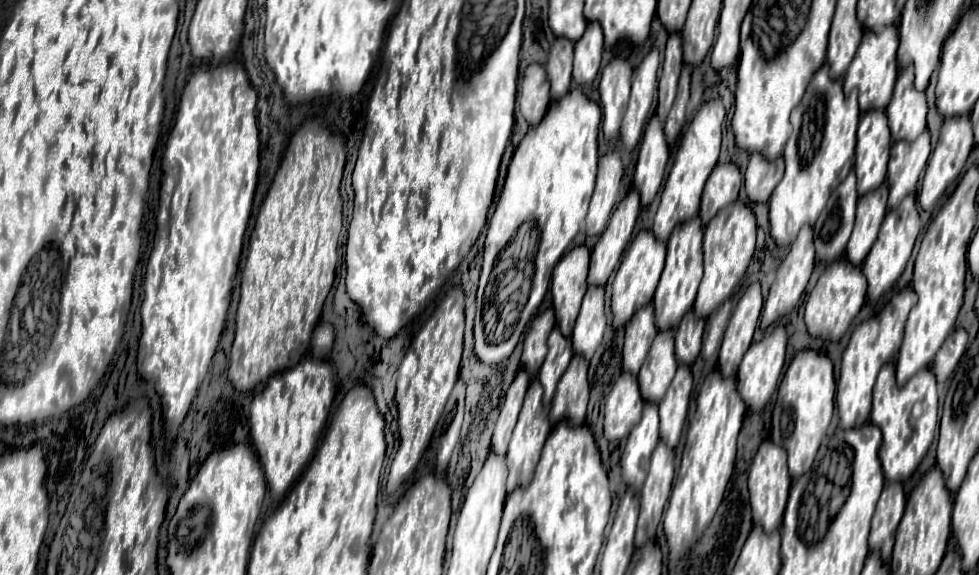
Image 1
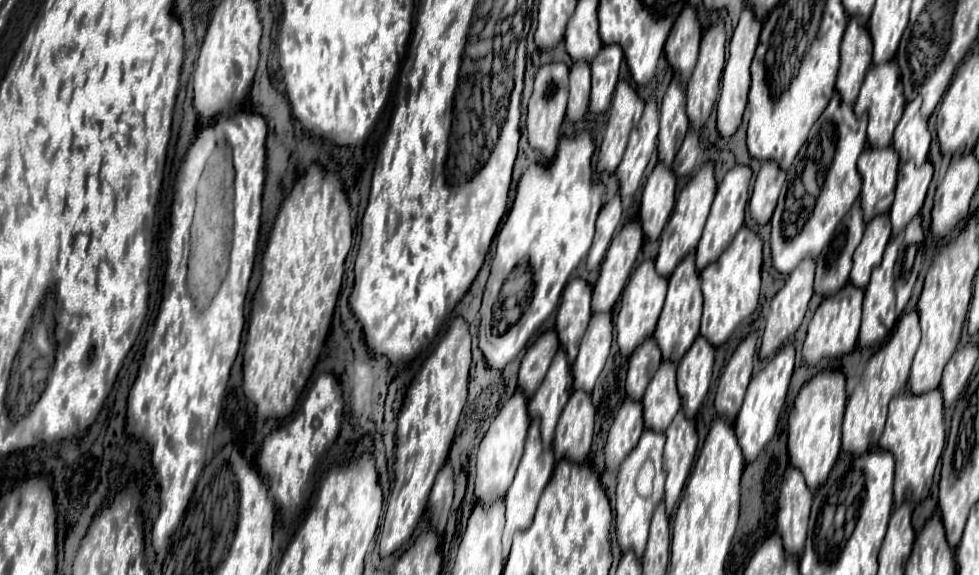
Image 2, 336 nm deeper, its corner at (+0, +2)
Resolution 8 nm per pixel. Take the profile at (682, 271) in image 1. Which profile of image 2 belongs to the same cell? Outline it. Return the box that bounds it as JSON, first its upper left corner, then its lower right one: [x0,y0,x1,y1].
[654,253,702,363]

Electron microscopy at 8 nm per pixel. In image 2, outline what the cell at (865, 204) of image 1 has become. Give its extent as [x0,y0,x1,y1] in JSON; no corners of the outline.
[850,213,892,289]

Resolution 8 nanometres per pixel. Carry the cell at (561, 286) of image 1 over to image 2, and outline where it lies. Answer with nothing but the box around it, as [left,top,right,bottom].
[556,277,592,365]

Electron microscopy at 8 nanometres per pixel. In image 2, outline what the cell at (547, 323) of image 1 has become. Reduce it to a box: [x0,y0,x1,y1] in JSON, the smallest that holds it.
[518,331,558,399]

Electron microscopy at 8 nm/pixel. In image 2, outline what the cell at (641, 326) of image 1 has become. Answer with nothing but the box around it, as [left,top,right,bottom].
[626,339,662,401]

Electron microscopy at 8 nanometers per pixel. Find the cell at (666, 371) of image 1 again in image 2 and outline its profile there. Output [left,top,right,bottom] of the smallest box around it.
[642,361,682,433]

